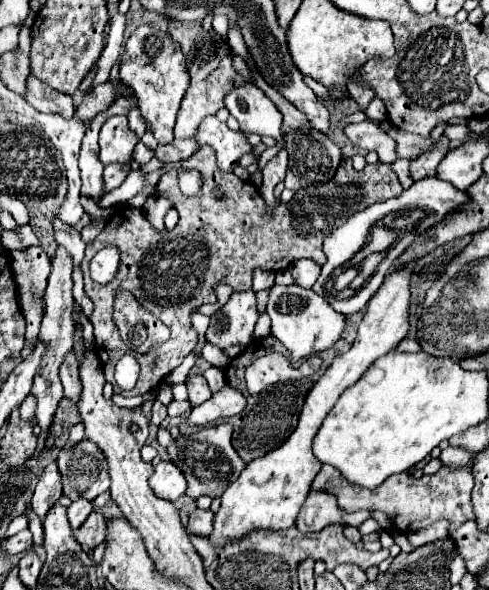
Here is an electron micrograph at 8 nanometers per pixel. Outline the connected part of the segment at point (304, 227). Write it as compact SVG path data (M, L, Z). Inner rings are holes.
M210 145L200 147L196 155L182 161L182 169L198 169L204 177L204 187L196 197L186 197L178 191L176 169L170 169L160 177L156 193L168 197L180 215L180 221L172 231L158 235L152 231L150 221L146 221L140 209L130 205L120 207L108 219L102 233L90 245L86 245L86 257L80 263L86 295L94 301L90 323L94 325L96 351L102 361L106 381L114 385L115 393L124 397L144 395L160 385L164 375L174 371L196 347L198 333L192 329L188 317L194 307L218 301L212 293L212 285L216 281L228 283L234 291L246 291L252 285L252 271L256 267L280 271L300 257L308 257L324 265L326 255L322 251L322 241L326 233L332 233L336 227L340 227L342 221L346 221L352 213L402 193L402 185L396 173L390 171L386 163L366 165L362 171L356 171L352 161L344 159L332 181L296 191L288 205L276 205L274 217L268 221L264 217L265 202L261 195L256 196L256 187L250 181L238 179L234 173L222 173L216 165L216 157ZM106 245L116 245L120 249L122 267L112 283L100 287L98 283L92 283L88 275L88 261L98 249ZM122 289L132 291L136 299L142 301L142 305L146 305L172 331L172 337L164 343L164 347L158 347L146 355L136 355L140 373L130 393L120 393L120 387L114 381L114 365L122 357L125 345L113 323L114 301L110 301L110 295L114 297Z

